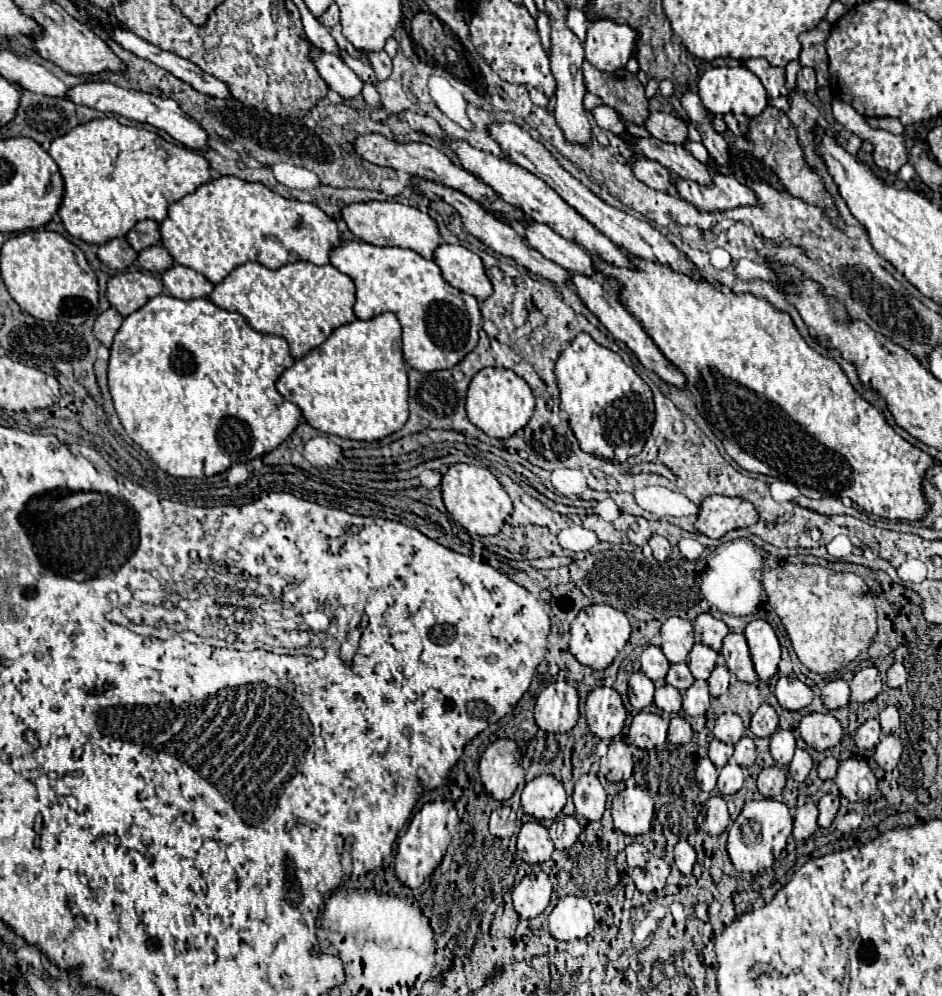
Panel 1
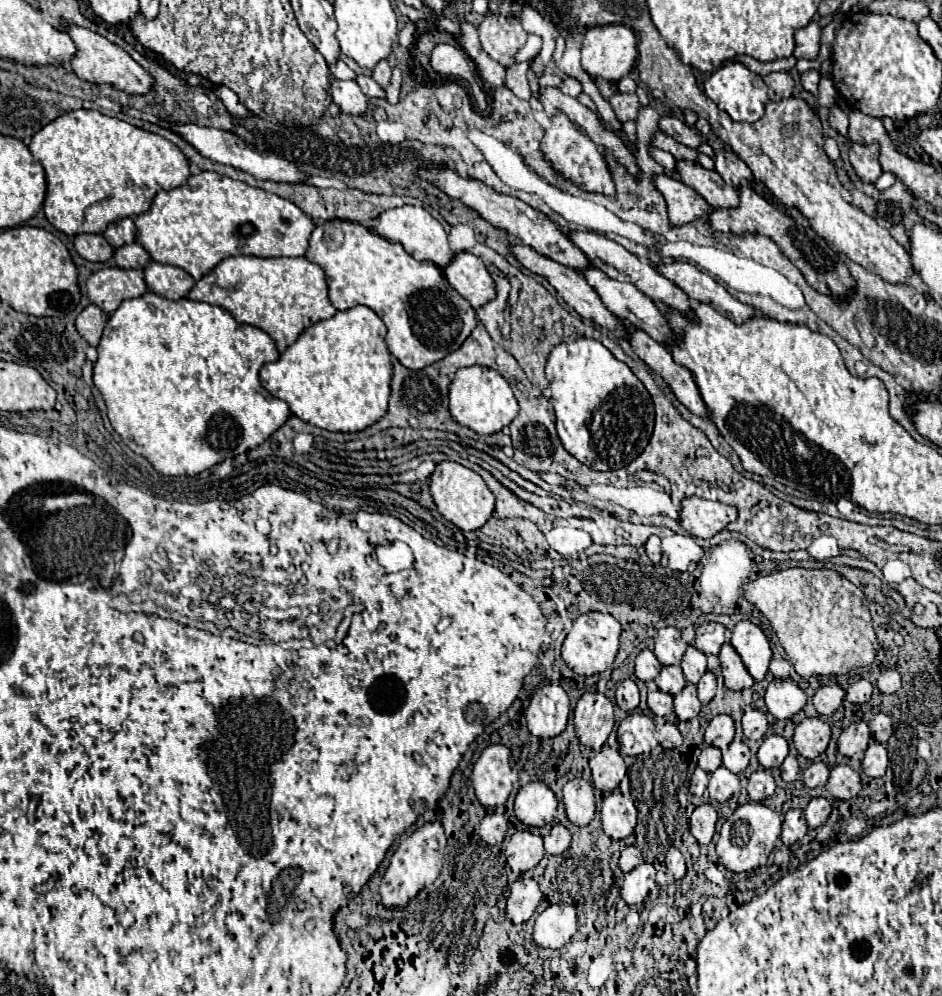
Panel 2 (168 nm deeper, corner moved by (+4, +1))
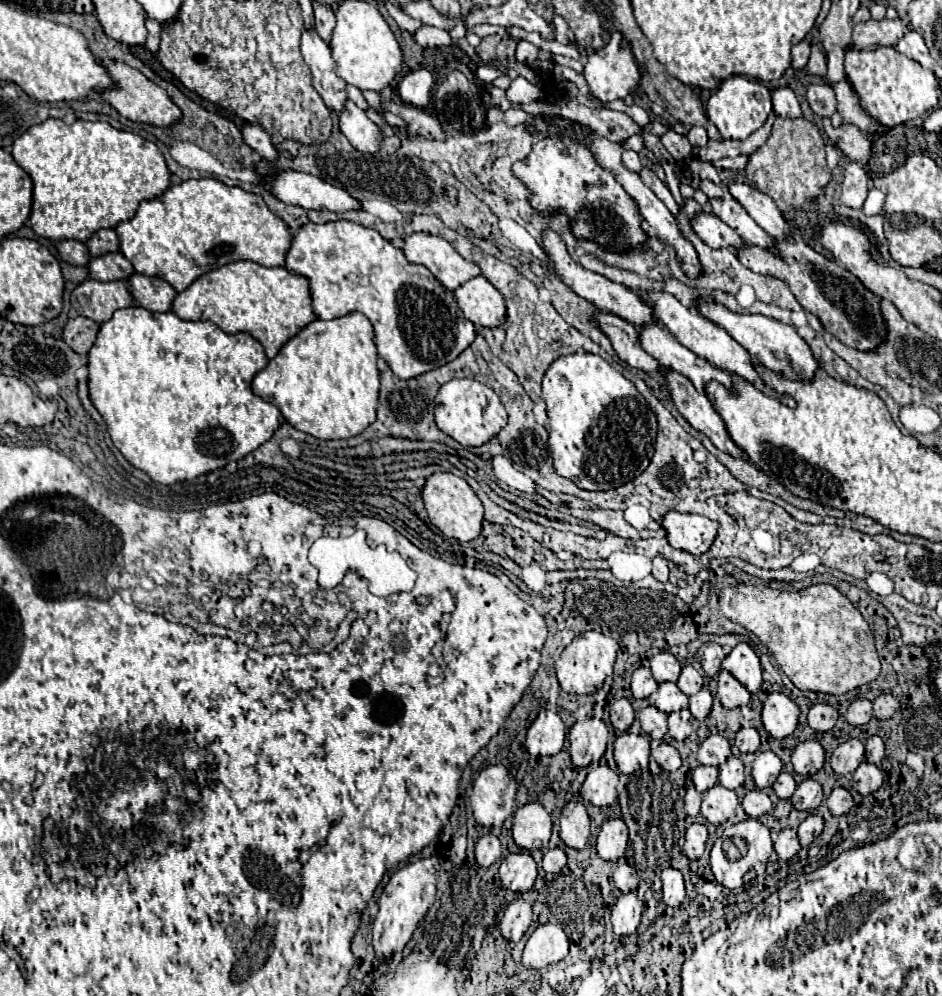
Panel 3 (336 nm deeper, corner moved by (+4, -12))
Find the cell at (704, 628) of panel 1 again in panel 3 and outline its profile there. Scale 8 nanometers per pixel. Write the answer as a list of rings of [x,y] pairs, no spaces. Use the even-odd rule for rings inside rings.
[[[716,642],[704,644],[704,646],[698,650],[698,658],[700,658],[700,664],[702,664],[706,676],[714,678],[714,676],[720,672],[720,668],[722,668],[722,660],[724,660],[722,646],[716,644]]]

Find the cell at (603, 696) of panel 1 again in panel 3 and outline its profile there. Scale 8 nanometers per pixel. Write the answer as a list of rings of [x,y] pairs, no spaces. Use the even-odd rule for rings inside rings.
[[[588,718],[576,722],[570,728],[570,758],[576,768],[586,768],[598,764],[604,756],[608,742],[608,728],[600,718]]]

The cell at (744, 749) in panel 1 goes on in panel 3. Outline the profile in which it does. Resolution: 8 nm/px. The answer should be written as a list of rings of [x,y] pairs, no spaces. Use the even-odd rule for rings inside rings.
[[[730,756],[724,764],[718,766],[718,784],[736,790],[738,786],[742,786],[742,782],[744,782],[744,764],[736,756]]]

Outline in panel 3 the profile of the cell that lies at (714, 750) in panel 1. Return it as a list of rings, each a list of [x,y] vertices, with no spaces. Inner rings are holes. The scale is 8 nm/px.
[[[698,766],[692,774],[692,782],[698,792],[706,792],[718,782],[718,770],[714,766]]]

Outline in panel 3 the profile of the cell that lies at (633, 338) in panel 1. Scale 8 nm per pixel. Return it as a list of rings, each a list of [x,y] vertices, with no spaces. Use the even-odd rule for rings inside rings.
[[[672,370],[664,372],[674,404],[680,410],[680,414],[692,424],[692,428],[704,432],[718,450],[728,452],[734,458],[746,458],[746,452],[730,438],[722,416],[716,412],[706,394],[700,394],[686,376],[680,376]]]

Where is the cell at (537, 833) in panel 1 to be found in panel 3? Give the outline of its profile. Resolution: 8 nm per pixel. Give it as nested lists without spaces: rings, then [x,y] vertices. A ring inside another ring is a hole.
[[[530,852],[510,854],[500,864],[502,886],[512,892],[528,892],[536,880],[536,862]]]

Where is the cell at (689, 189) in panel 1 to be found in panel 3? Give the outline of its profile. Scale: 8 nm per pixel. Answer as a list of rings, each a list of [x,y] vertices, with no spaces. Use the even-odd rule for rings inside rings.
[[[792,240],[792,244],[776,242],[776,248],[780,248],[780,256],[784,256],[784,260],[780,260],[780,256],[768,256],[768,252],[760,252],[760,248],[752,246],[740,248],[738,258],[752,272],[782,280],[796,296],[798,304],[806,312],[814,314],[822,322],[824,330],[838,338],[842,344],[860,352],[868,352],[884,342],[888,330],[880,312],[880,298],[874,292],[866,290],[866,286],[862,288],[862,282],[848,268],[830,262],[828,258],[812,250],[804,240],[800,240],[800,244],[796,244],[796,240]]]

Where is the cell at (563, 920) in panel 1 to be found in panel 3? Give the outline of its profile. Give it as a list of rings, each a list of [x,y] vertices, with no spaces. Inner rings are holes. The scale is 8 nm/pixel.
[[[542,924],[528,938],[522,952],[522,964],[526,968],[544,968],[548,964],[560,962],[568,954],[568,946],[568,936],[560,926]]]

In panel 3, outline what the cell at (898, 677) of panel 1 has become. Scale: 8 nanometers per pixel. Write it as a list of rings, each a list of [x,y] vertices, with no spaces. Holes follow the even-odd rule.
[[[882,694],[882,696],[878,696],[872,704],[874,704],[874,716],[876,716],[878,720],[890,718],[890,716],[900,708],[898,700],[896,700],[892,694]]]

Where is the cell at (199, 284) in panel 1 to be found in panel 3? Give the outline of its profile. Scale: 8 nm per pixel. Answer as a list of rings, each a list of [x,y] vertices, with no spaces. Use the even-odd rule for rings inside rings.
[[[132,274],[128,280],[128,288],[136,304],[150,312],[168,312],[172,306],[172,300],[176,296],[176,290],[160,280],[160,278],[150,278],[144,274]]]

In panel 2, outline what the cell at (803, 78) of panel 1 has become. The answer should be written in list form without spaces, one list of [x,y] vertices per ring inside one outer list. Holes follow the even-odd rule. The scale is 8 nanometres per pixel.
[[[810,69],[810,71],[806,71],[806,73],[800,75],[802,87],[804,87],[806,91],[810,91],[812,95],[818,93],[818,81],[820,81],[820,71],[816,71],[816,69]]]

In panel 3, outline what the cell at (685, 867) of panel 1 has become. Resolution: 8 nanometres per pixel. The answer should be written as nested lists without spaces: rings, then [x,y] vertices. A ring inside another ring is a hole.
[[[664,868],[660,880],[662,880],[662,902],[666,906],[680,906],[686,897],[682,872],[676,868]]]

